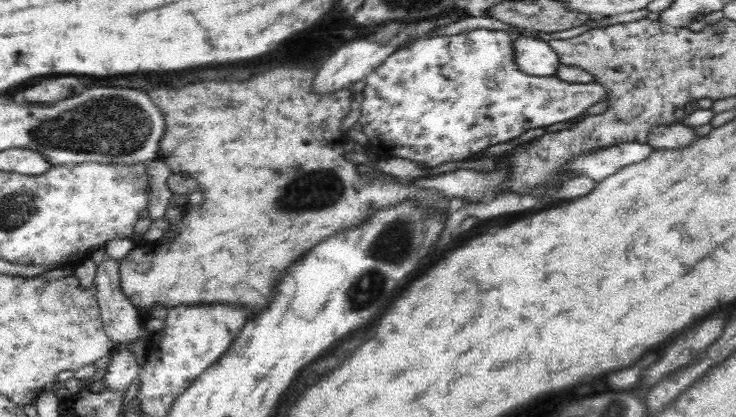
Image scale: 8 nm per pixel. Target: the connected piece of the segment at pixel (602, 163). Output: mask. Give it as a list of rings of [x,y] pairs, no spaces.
[[[624,142],[620,146],[602,148],[590,154],[578,156],[572,164],[570,170],[576,171],[578,176],[588,175],[594,182],[602,182],[604,178],[616,174],[624,166],[640,164],[648,160],[655,152],[655,148],[649,144],[640,144],[638,142]]]

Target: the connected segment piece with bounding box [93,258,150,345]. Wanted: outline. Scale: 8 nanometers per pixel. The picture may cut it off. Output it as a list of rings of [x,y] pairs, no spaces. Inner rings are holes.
[[[108,258],[96,269],[93,283],[104,330],[111,345],[138,338],[147,340],[150,334],[140,323],[138,308],[124,295],[120,276],[118,260]]]

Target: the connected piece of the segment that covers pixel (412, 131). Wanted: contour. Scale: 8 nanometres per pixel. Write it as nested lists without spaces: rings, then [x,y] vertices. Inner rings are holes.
[[[474,30],[473,32],[468,32],[465,34],[458,34],[457,36],[442,36],[439,38],[432,38],[432,39],[426,39],[421,40],[416,43],[414,43],[411,47],[400,49],[394,52],[391,56],[388,56],[386,58],[386,61],[379,67],[374,70],[368,77],[364,78],[367,85],[365,86],[364,90],[362,91],[362,95],[364,95],[364,98],[362,98],[361,102],[361,117],[359,119],[359,122],[365,126],[364,133],[368,138],[370,139],[368,143],[368,152],[374,154],[377,159],[388,159],[392,157],[396,158],[408,158],[408,160],[413,160],[414,162],[417,162],[418,164],[421,164],[421,166],[428,168],[433,166],[438,166],[438,164],[442,164],[443,162],[456,162],[456,160],[467,160],[470,158],[473,158],[473,155],[481,150],[485,150],[489,146],[494,146],[494,144],[500,144],[501,142],[508,142],[509,140],[514,140],[514,138],[518,138],[519,136],[522,136],[526,131],[532,130],[535,128],[540,127],[549,127],[554,124],[558,124],[559,122],[566,122],[567,120],[573,120],[578,115],[584,114],[586,110],[589,108],[592,108],[594,104],[598,104],[598,102],[608,102],[608,98],[610,98],[610,93],[608,93],[608,89],[606,87],[602,86],[598,82],[592,82],[588,84],[568,84],[567,82],[562,82],[559,78],[556,78],[555,76],[550,77],[534,77],[534,76],[528,76],[527,74],[524,74],[523,72],[520,72],[518,69],[516,69],[516,65],[512,63],[512,47],[511,42],[514,39],[510,39],[508,37],[508,32],[504,31],[492,31],[492,30]]]

